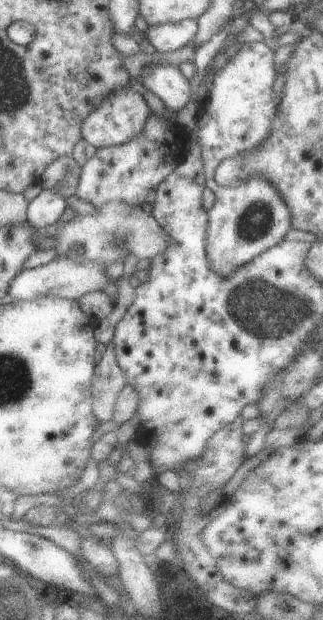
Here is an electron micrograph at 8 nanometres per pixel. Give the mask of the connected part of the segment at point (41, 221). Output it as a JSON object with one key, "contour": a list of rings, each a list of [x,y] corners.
{"contour":[[[42,190],[27,207],[27,221],[36,226],[36,230],[45,230],[61,218],[67,208],[62,196],[52,190]]]}

